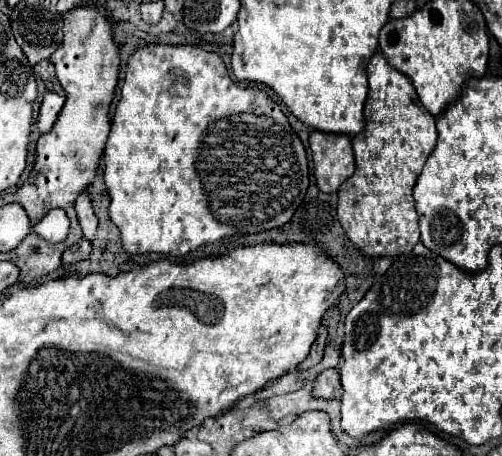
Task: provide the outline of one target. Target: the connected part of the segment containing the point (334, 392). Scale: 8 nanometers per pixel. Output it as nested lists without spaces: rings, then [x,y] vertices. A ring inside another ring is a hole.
[[[329,368],[317,376],[313,386],[313,396],[339,398],[339,392],[341,392],[341,382],[339,382],[337,368]]]

